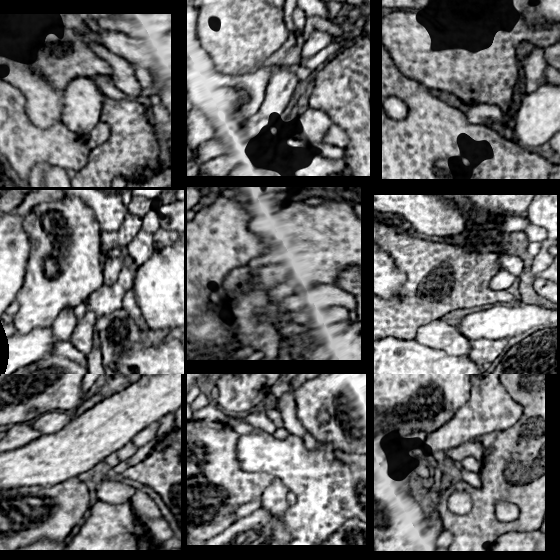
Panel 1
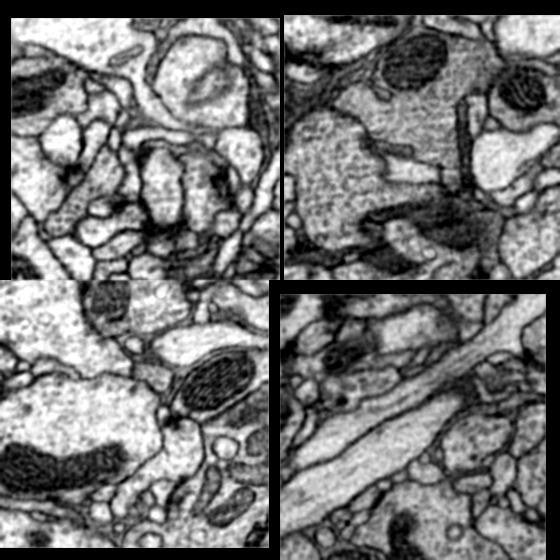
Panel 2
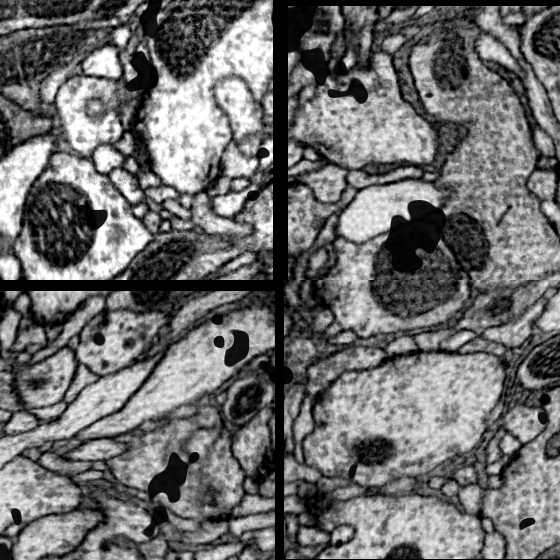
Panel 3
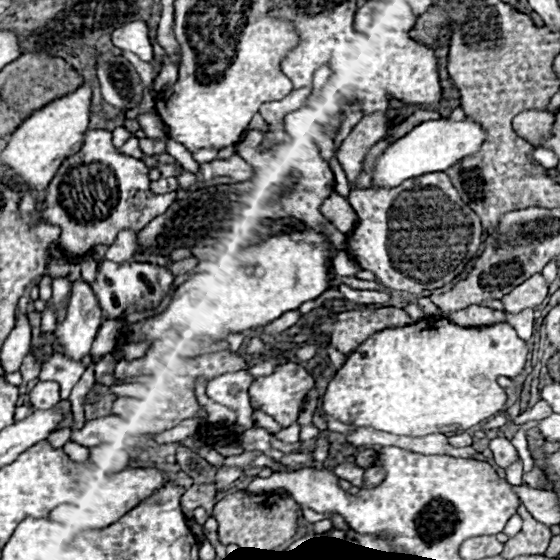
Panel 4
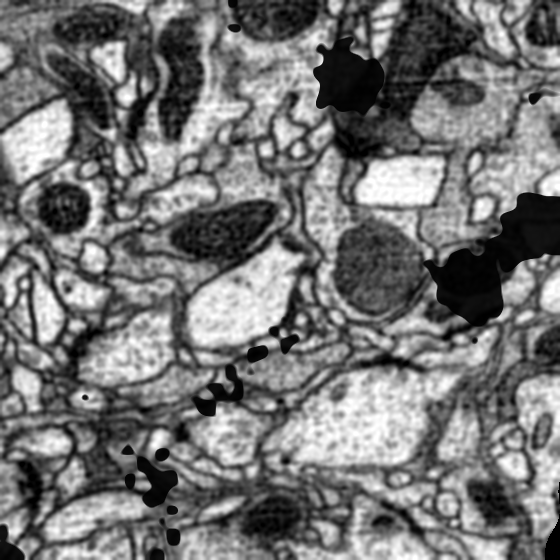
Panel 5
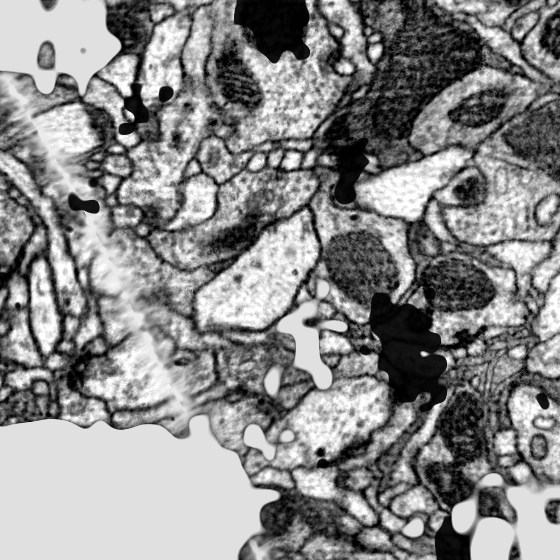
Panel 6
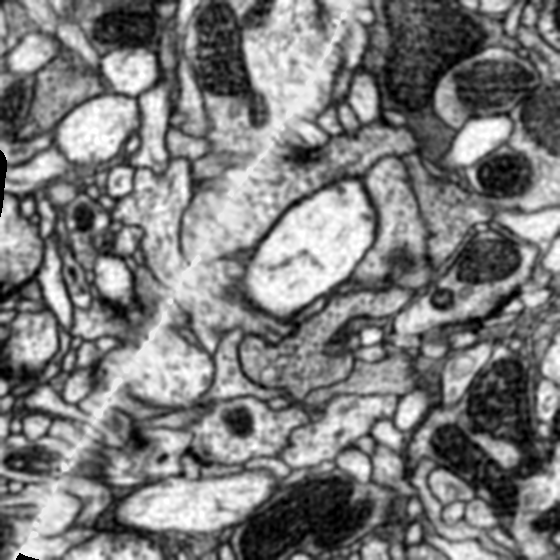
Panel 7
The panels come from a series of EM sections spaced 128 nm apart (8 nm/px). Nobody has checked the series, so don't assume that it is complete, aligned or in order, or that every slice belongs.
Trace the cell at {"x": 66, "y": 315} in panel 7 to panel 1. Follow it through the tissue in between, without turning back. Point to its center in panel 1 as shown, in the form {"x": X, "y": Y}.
{"x": 50, "y": 378}

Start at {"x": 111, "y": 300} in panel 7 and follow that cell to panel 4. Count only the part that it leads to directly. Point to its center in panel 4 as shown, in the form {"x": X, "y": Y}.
{"x": 125, "y": 246}

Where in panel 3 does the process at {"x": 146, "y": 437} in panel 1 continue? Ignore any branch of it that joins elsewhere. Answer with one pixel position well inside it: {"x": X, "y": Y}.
{"x": 96, "y": 450}

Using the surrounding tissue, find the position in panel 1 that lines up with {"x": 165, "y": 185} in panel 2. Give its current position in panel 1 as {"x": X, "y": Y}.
{"x": 200, "y": 130}

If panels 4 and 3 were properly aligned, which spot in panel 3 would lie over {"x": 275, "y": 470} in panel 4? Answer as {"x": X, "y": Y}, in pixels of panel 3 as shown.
{"x": 248, "y": 534}

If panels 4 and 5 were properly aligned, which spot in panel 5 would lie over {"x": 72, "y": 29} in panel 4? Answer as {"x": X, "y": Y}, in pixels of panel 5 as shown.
{"x": 47, "y": 49}

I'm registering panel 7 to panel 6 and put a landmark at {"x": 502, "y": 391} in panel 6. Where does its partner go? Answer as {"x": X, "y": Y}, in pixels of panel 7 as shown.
{"x": 537, "y": 353}

